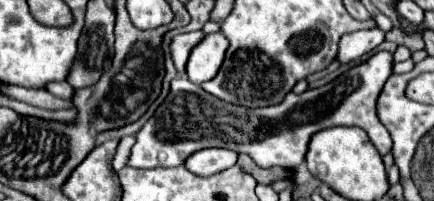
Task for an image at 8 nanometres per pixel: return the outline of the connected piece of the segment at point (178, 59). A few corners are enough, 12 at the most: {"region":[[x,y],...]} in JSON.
{"region":[[204,32],[178,34],[170,42],[174,68],[186,74],[186,62]]}

